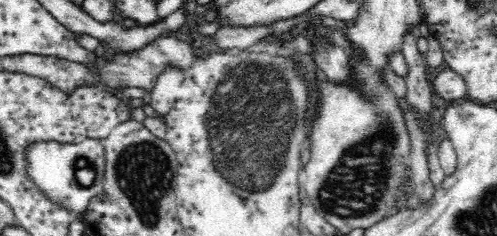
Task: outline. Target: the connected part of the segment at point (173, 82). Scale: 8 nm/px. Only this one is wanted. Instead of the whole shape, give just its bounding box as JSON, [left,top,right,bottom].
[149,67,185,118]

